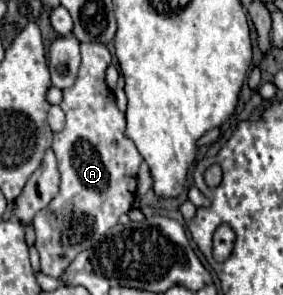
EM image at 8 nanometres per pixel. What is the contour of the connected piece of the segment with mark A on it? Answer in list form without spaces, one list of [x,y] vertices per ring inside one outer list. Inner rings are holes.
[[[81,43],[81,65],[77,81],[71,89],[63,91],[63,103],[61,109],[67,117],[65,129],[53,135],[53,153],[59,163],[61,171],[61,189],[57,197],[51,201],[51,205],[37,213],[33,227],[35,227],[35,247],[41,257],[41,271],[45,275],[51,275],[59,279],[63,275],[63,269],[77,257],[77,253],[91,249],[107,229],[117,225],[117,219],[123,213],[129,213],[135,189],[137,189],[137,169],[143,163],[143,157],[139,157],[139,151],[135,149],[133,141],[125,137],[125,113],[117,109],[117,103],[113,101],[113,93],[105,83],[105,69],[111,63],[111,53],[103,43]]]

